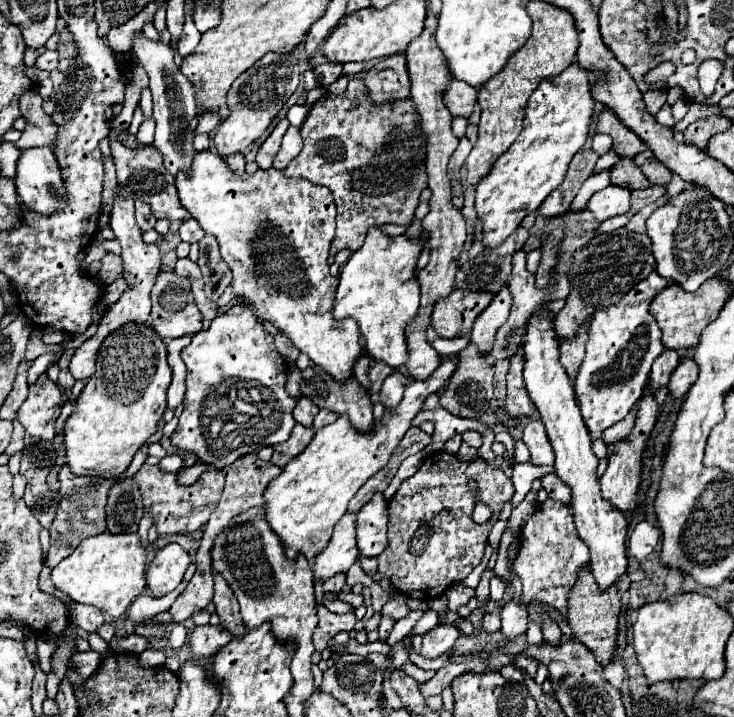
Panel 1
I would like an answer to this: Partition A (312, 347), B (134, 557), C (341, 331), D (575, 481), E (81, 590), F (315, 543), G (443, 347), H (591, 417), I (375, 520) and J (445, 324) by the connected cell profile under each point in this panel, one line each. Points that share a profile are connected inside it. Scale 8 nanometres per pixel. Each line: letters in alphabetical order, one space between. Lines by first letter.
A C
B E
D
F
G
H
I
J

